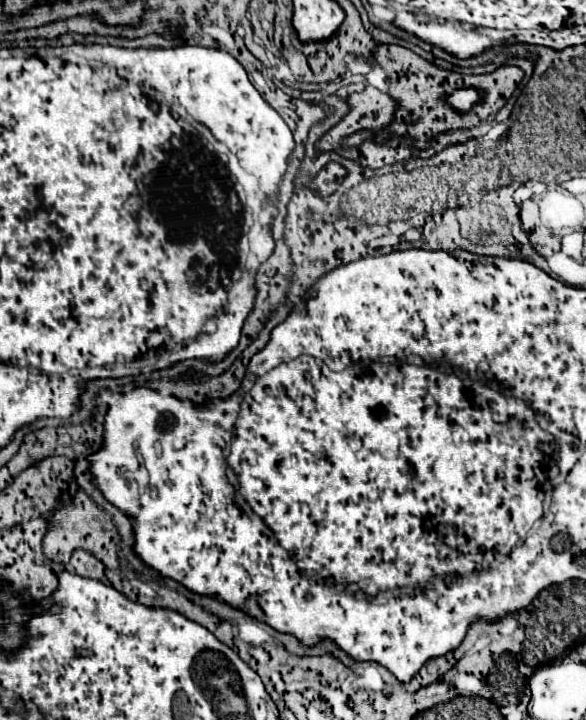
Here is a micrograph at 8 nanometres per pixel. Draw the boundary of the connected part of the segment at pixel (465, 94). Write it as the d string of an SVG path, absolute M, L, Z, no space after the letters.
M469 87L469 89L459 89L459 91L455 91L449 99L447 99L447 103L451 105L451 107L455 107L459 113L465 113L465 111L469 111L475 103L479 103L481 101L481 93L479 91L475 91L473 87Z

